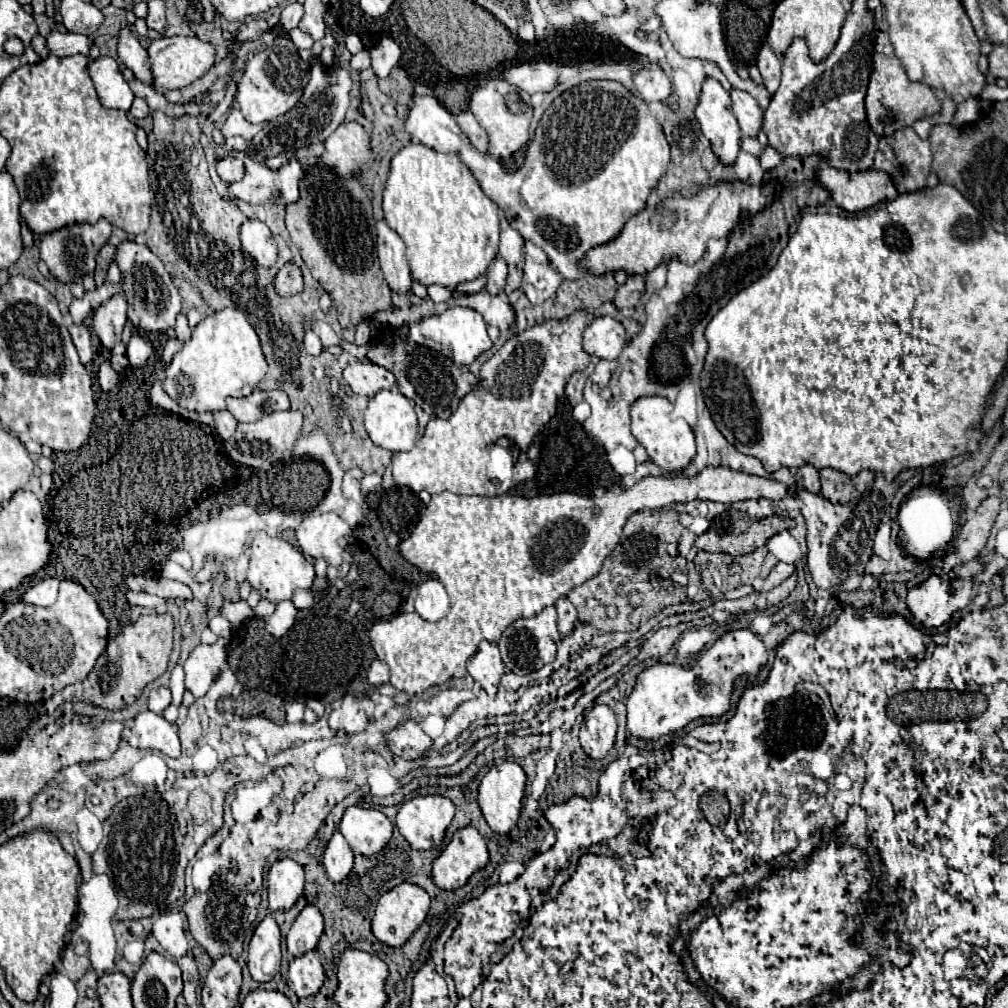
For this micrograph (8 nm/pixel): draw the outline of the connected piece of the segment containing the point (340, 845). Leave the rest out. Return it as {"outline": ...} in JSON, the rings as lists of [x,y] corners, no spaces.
{"outline":[[[336,830],[324,850],[324,868],[328,878],[332,882],[342,882],[352,870],[352,864],[354,864],[354,852],[344,840],[344,836]]]}

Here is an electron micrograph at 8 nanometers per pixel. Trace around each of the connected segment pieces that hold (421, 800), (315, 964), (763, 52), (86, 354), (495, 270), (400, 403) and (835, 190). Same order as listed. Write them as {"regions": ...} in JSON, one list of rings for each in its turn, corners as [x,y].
{"regions":[[[[442,794],[414,796],[396,814],[396,826],[416,850],[436,848],[454,818],[454,804]]],[[[310,950],[302,956],[290,960],[288,968],[288,988],[296,992],[296,996],[312,996],[320,990],[324,982],[324,968],[316,950]]],[[[764,42],[762,48],[758,50],[758,58],[756,58],[756,66],[762,74],[762,80],[764,80],[764,86],[770,90],[770,92],[776,92],[778,84],[780,84],[780,60],[778,56],[772,52],[770,44]]],[[[72,324],[70,328],[70,336],[74,340],[74,346],[78,350],[78,356],[82,360],[82,364],[88,364],[94,356],[94,350],[92,350],[92,342],[90,342],[90,330],[86,326],[78,326],[78,324]]],[[[498,256],[498,258],[490,264],[490,268],[488,268],[488,272],[486,272],[486,278],[488,278],[486,288],[488,288],[490,294],[498,294],[498,292],[504,288],[504,284],[506,284],[506,262],[504,262],[504,258]]],[[[396,388],[392,390],[382,390],[374,398],[370,398],[368,408],[364,412],[364,424],[370,440],[386,450],[392,452],[406,452],[416,444],[416,434],[418,434],[418,422],[416,422],[416,412],[410,400],[400,394]]],[[[822,164],[818,180],[824,188],[830,190],[832,200],[848,212],[866,210],[882,200],[894,200],[900,194],[898,188],[894,188],[894,180],[890,180],[886,172],[878,172],[876,168],[848,174]]]]}

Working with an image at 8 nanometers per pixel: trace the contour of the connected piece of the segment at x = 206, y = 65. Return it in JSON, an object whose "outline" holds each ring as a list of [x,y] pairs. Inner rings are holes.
{"outline":[[[172,36],[152,40],[148,46],[148,56],[152,64],[152,86],[154,90],[180,90],[204,76],[214,64],[214,48],[196,36]]]}

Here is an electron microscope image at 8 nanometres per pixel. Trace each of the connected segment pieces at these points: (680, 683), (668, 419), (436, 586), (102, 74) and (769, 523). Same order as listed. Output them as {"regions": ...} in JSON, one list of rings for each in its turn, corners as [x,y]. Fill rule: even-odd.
{"regions":[[[[738,628],[738,630],[730,630],[724,636],[720,636],[714,642],[714,646],[710,648],[710,652],[706,654],[706,658],[700,658],[700,660],[702,662],[700,662],[698,670],[690,670],[690,668],[678,666],[678,664],[658,662],[650,668],[644,668],[636,676],[634,690],[626,702],[626,706],[628,706],[628,730],[632,736],[642,738],[642,740],[658,740],[660,736],[676,732],[700,716],[722,716],[730,708],[730,692],[732,692],[734,680],[742,674],[758,674],[760,668],[766,664],[766,646],[750,628]]],[[[642,396],[632,404],[630,410],[630,428],[634,438],[646,448],[650,460],[658,464],[664,472],[676,472],[690,464],[696,456],[696,442],[692,428],[684,418],[674,414],[674,406],[664,396]]],[[[430,578],[420,584],[416,596],[416,612],[428,622],[438,622],[448,614],[448,594],[438,580]]],[[[98,58],[88,62],[90,78],[96,86],[98,98],[106,108],[118,108],[128,112],[134,100],[134,92],[128,80],[122,76],[118,62],[112,58]]],[[[732,508],[712,520],[712,526],[702,536],[696,538],[696,546],[706,552],[726,552],[732,556],[740,556],[740,554],[748,554],[748,552],[754,552],[756,548],[764,546],[774,534],[778,534],[782,530],[790,530],[792,524],[794,524],[794,520],[782,518],[782,516],[768,516],[762,520],[752,520],[746,512]]]]}

